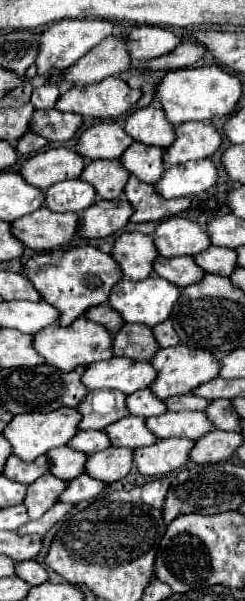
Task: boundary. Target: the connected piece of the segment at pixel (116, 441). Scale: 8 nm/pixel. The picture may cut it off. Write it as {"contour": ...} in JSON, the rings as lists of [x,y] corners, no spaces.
{"contour":[[[127,416],[119,422],[113,422],[105,430],[113,442],[113,446],[125,446],[125,448],[143,448],[157,442],[155,434],[151,434],[145,426],[145,418],[139,416]]]}

